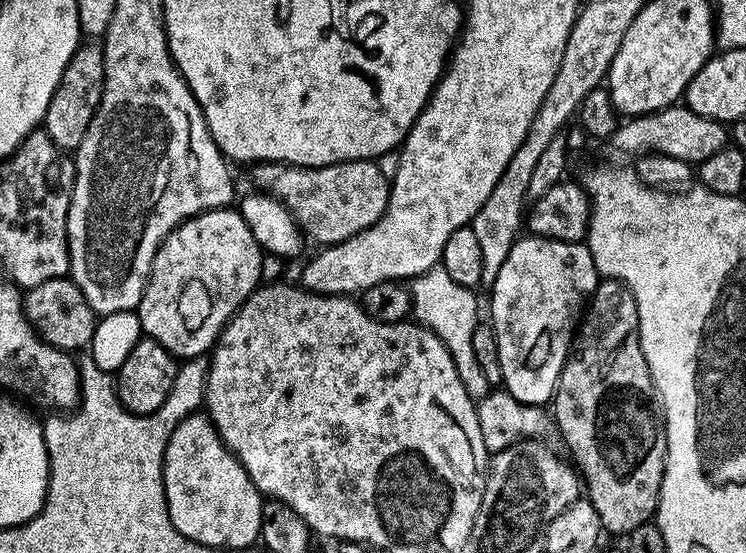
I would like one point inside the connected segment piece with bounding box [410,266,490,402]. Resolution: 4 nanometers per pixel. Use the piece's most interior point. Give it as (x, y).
(451, 312)

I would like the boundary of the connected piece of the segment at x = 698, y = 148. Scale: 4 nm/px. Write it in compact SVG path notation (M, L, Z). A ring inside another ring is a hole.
M673 106L649 112L646 116L625 119L612 135L610 144L631 158L655 154L685 160L687 164L698 166L710 158L710 154L718 154L718 150L729 147L730 132L721 121L694 114L694 110L686 106Z

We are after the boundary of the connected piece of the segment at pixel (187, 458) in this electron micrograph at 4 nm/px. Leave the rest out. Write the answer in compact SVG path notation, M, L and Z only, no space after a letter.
M193 414L176 424L174 434L170 434L170 442L166 442L164 455L164 493L166 506L170 514L170 522L174 530L183 532L192 528L252 528L258 530L262 526L262 494L254 486L250 474L242 466L242 462L224 444L219 430L207 414Z

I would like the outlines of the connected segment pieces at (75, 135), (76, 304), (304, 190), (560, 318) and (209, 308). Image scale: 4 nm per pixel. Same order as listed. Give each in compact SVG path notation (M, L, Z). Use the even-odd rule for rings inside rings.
M96 42L81 43L66 70L62 70L62 78L50 98L50 106L46 106L42 121L43 130L60 149L75 150L79 148L82 138L86 138L86 130L102 102L105 74L103 47Z
M59 276L50 282L42 282L42 286L27 289L23 297L24 317L47 344L69 354L79 353L91 345L98 314L92 309L90 302L86 302L82 290L78 290L78 286L68 276Z
M345 160L343 164L327 164L321 168L297 168L295 164L273 164L257 162L251 165L252 180L257 189L268 193L275 200L284 201L296 225L309 241L317 240L317 245L337 244L346 238L354 238L362 230L374 226L382 218L388 205L390 182L382 174L376 160Z
M525 235L506 254L498 278L490 286L492 317L490 323L498 338L498 358L502 362L503 387L519 404L544 406L555 397L556 383L574 333L586 311L586 305L596 291L598 273L587 243L571 244L547 240L541 236Z
M231 207L215 208L213 212L200 212L191 216L161 242L148 275L148 283L140 295L138 315L140 331L147 339L157 340L176 358L205 355L220 339L220 332L246 302L251 292L261 287L264 275L265 253L258 246L250 226L239 211Z

